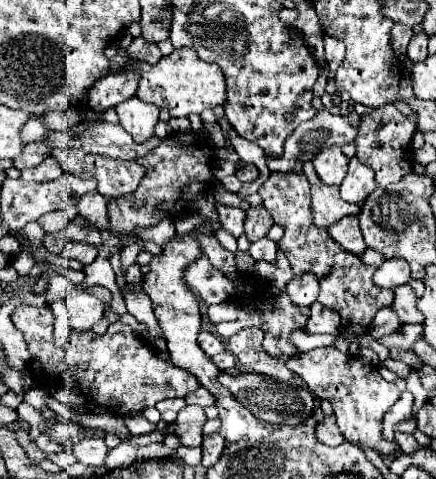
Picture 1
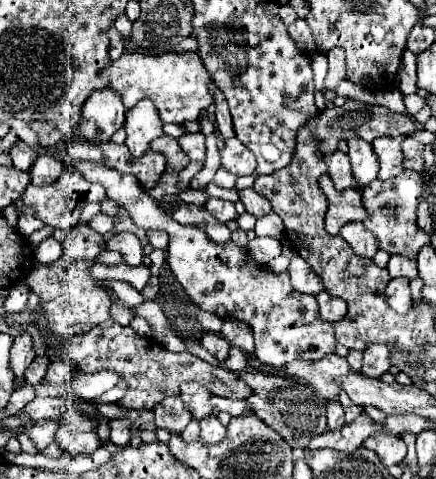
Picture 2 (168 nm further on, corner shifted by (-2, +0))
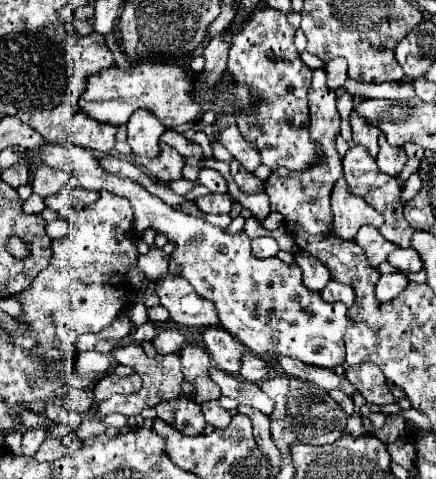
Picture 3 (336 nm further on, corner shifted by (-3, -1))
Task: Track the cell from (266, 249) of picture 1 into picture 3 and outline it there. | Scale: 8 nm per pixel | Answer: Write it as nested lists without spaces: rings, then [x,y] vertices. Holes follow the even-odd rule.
[[[273,237],[253,239],[253,255],[255,257],[273,257],[273,255],[277,255],[277,251],[279,251],[279,247]]]

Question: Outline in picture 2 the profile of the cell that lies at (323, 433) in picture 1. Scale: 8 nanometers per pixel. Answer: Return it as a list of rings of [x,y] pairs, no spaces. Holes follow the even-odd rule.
[[[328,400],[328,426],[334,430],[344,426],[344,408],[338,400]]]

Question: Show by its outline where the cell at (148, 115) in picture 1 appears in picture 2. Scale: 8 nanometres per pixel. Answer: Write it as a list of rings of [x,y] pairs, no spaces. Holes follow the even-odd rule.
[[[144,98],[134,106],[134,110],[126,112],[126,146],[134,156],[142,156],[150,142],[158,136],[162,136],[162,120],[158,118],[158,110],[154,110],[154,104],[150,98]]]

